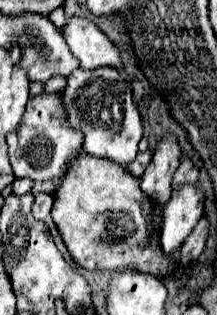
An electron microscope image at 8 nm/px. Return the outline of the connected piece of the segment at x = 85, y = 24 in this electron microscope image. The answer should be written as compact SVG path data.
M69 18L63 36L69 44L69 50L75 58L79 58L83 70L95 70L101 66L117 68L121 78L127 80L119 48L95 26L89 18Z

